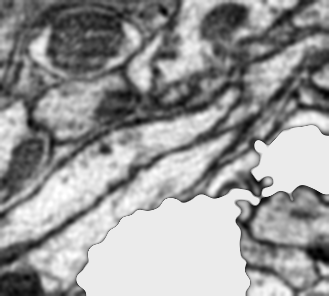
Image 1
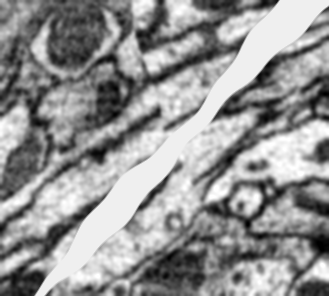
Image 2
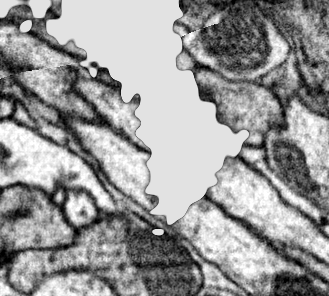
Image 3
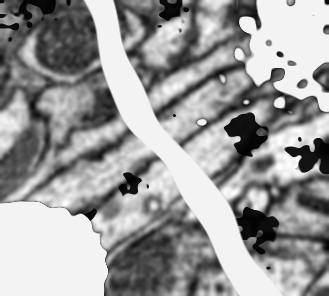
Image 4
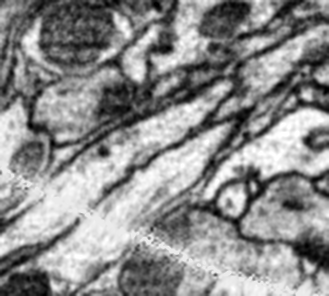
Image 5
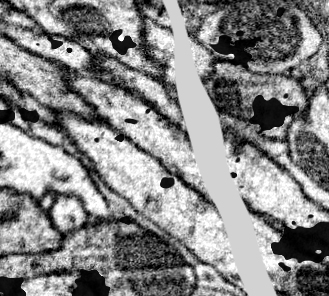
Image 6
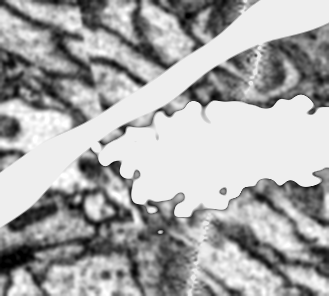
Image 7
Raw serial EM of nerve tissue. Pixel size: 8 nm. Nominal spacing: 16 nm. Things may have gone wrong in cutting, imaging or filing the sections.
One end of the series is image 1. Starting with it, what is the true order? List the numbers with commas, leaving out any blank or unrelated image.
1, 5, 3, 6, 2, 4, 7

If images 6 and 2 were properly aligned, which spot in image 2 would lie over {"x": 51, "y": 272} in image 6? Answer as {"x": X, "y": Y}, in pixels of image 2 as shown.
{"x": 256, "y": 257}

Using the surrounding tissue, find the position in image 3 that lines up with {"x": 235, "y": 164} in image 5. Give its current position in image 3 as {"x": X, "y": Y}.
{"x": 77, "y": 170}

